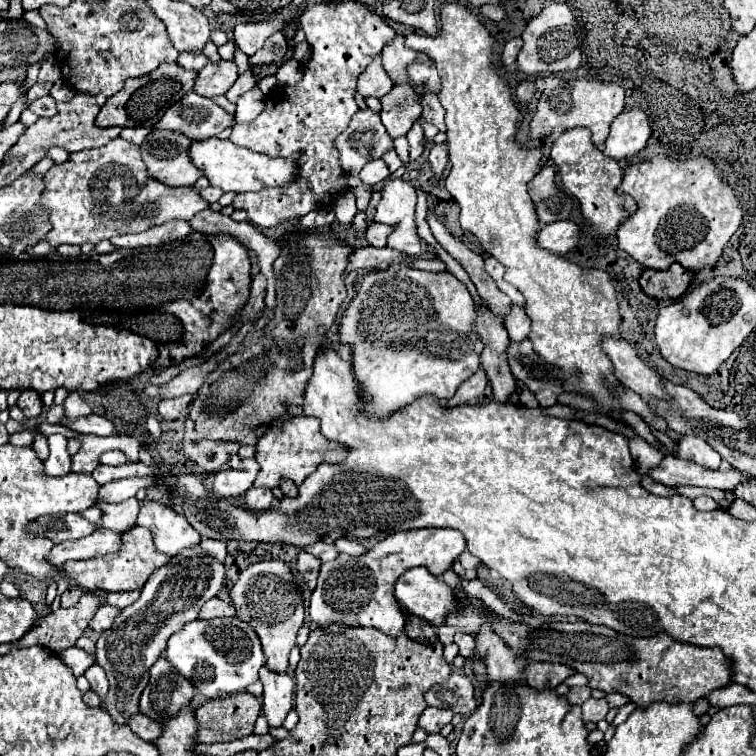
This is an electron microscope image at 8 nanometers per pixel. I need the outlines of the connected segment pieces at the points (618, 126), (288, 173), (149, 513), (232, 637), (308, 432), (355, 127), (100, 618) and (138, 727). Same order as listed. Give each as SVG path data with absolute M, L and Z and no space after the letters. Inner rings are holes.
M626 107L614 121L604 143L604 155L612 159L628 159L640 153L650 139L650 123L640 107Z
M210 137L206 141L194 141L190 147L190 157L198 169L204 171L208 177L210 185L220 187L224 191L262 191L266 187L286 187L292 185L298 179L298 165L294 159L284 159L284 157L268 157L262 153L254 153L250 149L242 149L228 139L218 139Z
M142 501L138 513L138 525L144 525L154 535L154 545L160 553L172 557L174 553L200 543L198 531L186 521L184 515L178 515L172 507L166 507L156 501Z
M238 617L192 621L170 637L166 657L208 699L244 691L250 683L258 681L258 671L264 663L264 651L256 631Z
M294 417L284 423L282 433L274 433L268 429L266 435L258 439L256 445L256 461L260 463L260 473L256 477L254 485L262 487L278 487L282 477L292 479L296 485L300 485L322 461L342 461L346 459L346 449L342 445L336 445L334 441L328 441L320 433L320 421L316 417Z
M372 109L358 111L350 119L348 129L334 139L334 145L346 175L358 175L368 161L380 159L394 149L394 141L388 137L380 115Z
M104 603L104 605L98 609L98 613L94 615L94 619L90 621L90 627L92 627L94 631L106 631L106 629L110 629L112 623L114 623L114 619L116 619L116 615L118 615L120 611L122 611L122 609Z
M141 713L130 717L128 725L136 735L148 742L155 741L162 733L161 724Z

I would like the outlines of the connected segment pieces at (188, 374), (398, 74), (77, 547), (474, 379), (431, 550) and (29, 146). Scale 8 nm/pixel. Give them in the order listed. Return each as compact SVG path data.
M210 357L206 363L192 367L192 369L186 369L184 373L180 373L176 379L172 379L170 383L166 383L162 387L146 385L144 393L148 397L162 397L162 399L178 397L178 395L184 395L184 393L194 395L200 389L200 385L204 383L204 377L214 369L214 361L216 361L216 357Z
M396 35L382 49L382 65L396 85L398 83L410 83L410 81L406 81L406 65L410 65L410 61L428 61L428 59L430 57L426 57L424 53L418 53L418 51L406 47L404 35Z
M98 527L96 533L92 533L88 537L54 545L50 549L50 553L46 555L46 559L52 565L62 567L70 559L92 559L92 557L98 557L98 555L114 553L114 551L118 551L120 537L122 537L122 533L114 533L110 529Z
M478 369L468 381L464 381L464 383L460 385L460 389L456 391L456 395L448 401L448 405L454 407L454 405L468 403L468 401L472 401L472 399L478 399L478 397L484 395L484 389L486 389L486 387L488 387L488 377L486 377L484 369Z
M414 529L398 531L376 543L374 549L360 557L340 555L332 563L324 563L320 569L318 585L310 597L310 619L322 627L330 623L364 625L380 629L382 633L402 633L404 615L394 597L396 579L412 569L426 567L432 575L442 575L466 549L464 535L454 529Z
M76 93L72 101L68 103L58 103L58 113L50 119L46 117L40 117L32 127L26 129L26 133L18 139L14 147L14 153L10 153L10 157L4 159L4 163L12 161L14 157L18 155L26 155L28 151L34 151L34 149L42 149L42 147L64 147L66 151L74 153L74 151L82 151L82 149L90 149L90 147L98 147L98 145L106 145L108 141L120 137L120 127L96 127L94 119L98 115L100 107L96 103L96 97L94 95L82 95L82 93Z

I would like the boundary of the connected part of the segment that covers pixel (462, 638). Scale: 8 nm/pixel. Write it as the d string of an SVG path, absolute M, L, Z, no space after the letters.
M456 629L454 643L460 647L462 657L470 657L474 653L474 637L472 637L472 633L468 633L464 629Z

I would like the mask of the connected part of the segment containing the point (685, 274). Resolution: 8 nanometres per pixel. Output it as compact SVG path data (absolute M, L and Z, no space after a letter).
M680 263L670 265L664 271L646 269L640 277L640 285L646 295L656 299L678 299L682 297L694 279L694 271L684 269Z

